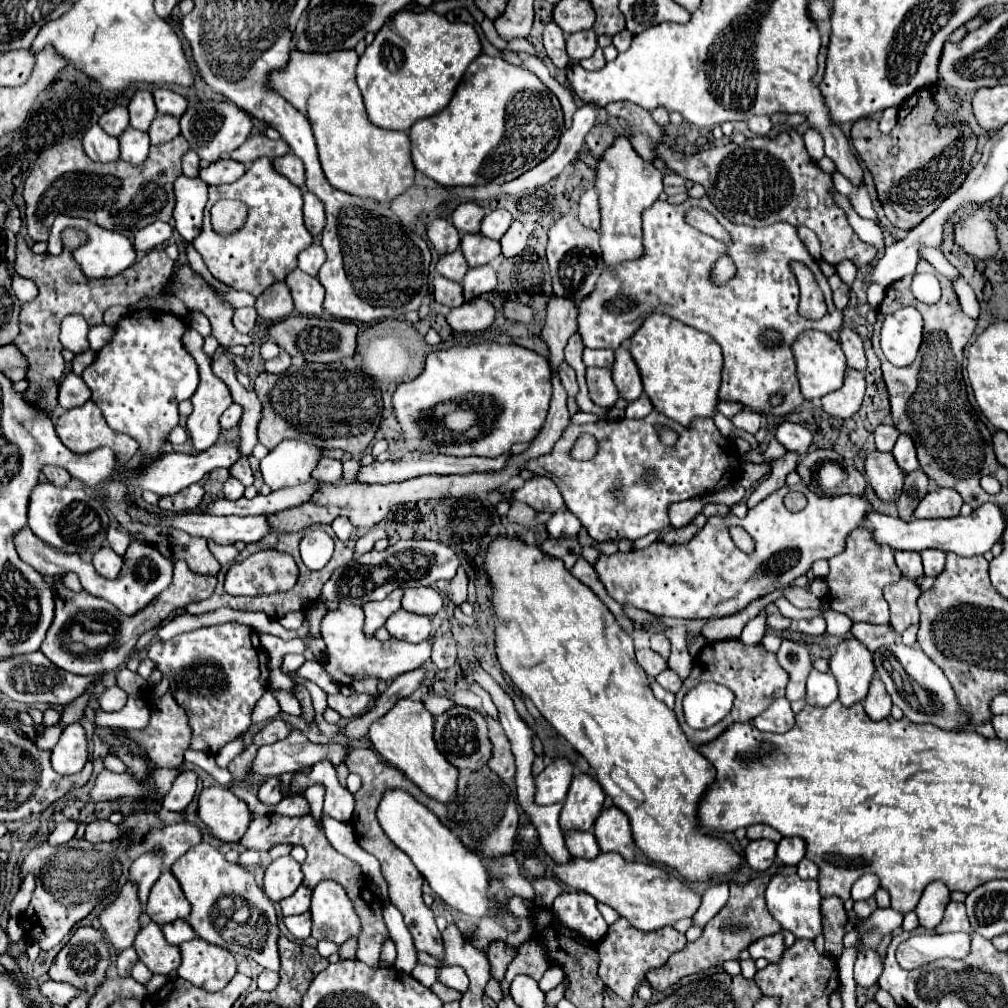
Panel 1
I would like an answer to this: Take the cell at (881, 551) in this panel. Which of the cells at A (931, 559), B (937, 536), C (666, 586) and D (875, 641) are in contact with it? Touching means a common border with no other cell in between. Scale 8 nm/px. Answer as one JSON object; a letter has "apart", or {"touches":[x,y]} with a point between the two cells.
{"A":"apart","B":{"touches":[876,541]},"C":{"touches":[845,542]},"D":{"touches":[871,622]}}

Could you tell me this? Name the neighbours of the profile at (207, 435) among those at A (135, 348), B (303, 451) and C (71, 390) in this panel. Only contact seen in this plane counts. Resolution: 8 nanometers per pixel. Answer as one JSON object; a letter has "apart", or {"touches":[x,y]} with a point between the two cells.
{"A":{"touches":[193,361]},"B":"apart","C":"apart"}

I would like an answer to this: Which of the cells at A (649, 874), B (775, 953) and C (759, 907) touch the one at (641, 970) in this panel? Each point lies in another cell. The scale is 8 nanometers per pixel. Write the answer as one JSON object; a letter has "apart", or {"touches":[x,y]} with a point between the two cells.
{"A":{"touches":[643,930]},"B":"apart","C":{"touches":[665,962]}}

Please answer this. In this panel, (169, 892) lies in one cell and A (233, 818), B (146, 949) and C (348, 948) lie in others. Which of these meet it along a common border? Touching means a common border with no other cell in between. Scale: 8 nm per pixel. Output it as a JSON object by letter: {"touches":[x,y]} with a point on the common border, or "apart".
{"A":"apart","B":{"touches":[154,922]},"C":"apart"}

